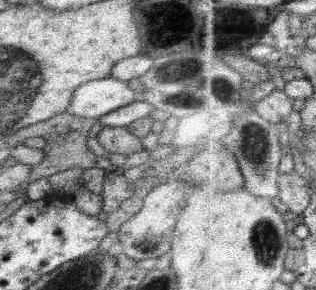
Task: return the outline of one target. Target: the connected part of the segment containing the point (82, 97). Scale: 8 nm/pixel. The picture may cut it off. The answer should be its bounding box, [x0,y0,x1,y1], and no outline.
[66,75,140,119]

